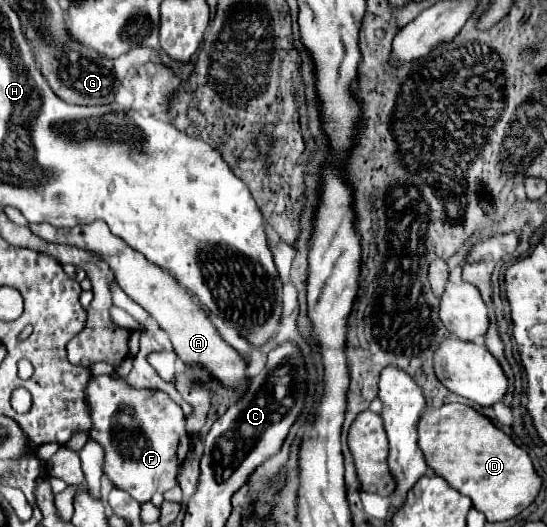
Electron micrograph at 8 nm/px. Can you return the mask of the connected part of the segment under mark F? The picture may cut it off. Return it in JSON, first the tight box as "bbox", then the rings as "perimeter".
{"bbox":[86,375,192,503],"perimeter":[[[98,375],[86,387],[86,397],[92,415],[90,437],[104,447],[104,473],[118,489],[126,491],[138,503],[150,501],[150,497],[158,493],[166,493],[176,487],[176,473],[180,473],[180,461],[188,455],[192,437],[186,431],[186,417],[176,401],[172,401],[166,393],[158,389],[134,389],[122,377]]]}

